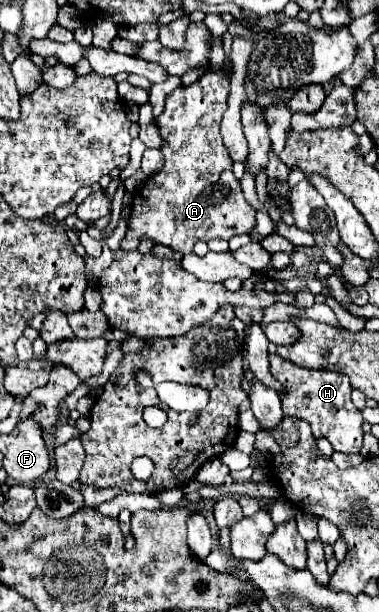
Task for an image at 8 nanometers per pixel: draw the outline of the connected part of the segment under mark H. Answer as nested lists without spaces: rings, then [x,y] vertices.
[[[269,354],[271,374],[287,388],[287,396],[281,398],[283,414],[299,420],[307,420],[315,438],[327,438],[335,452],[359,452],[363,444],[363,416],[351,402],[351,384],[345,374],[329,370],[307,370],[277,354]]]

